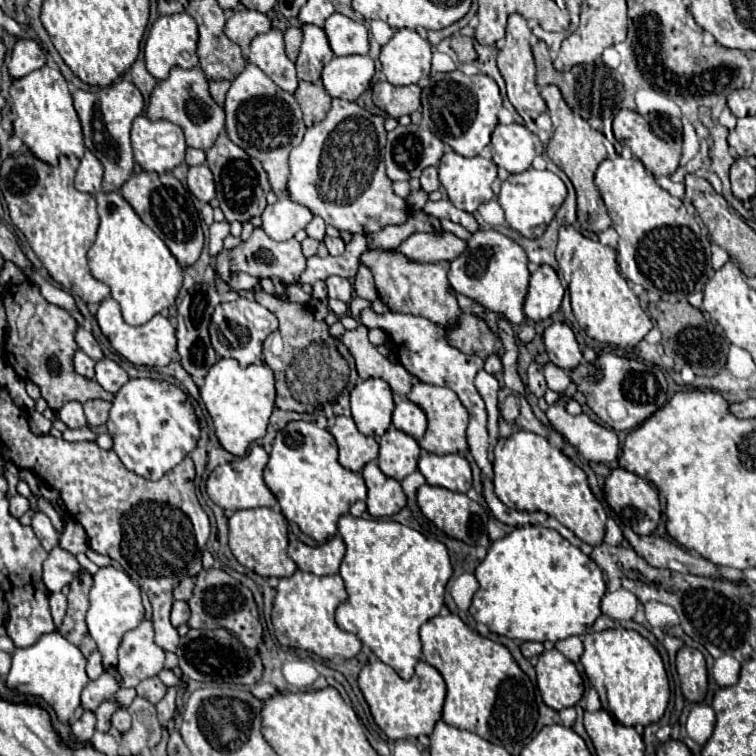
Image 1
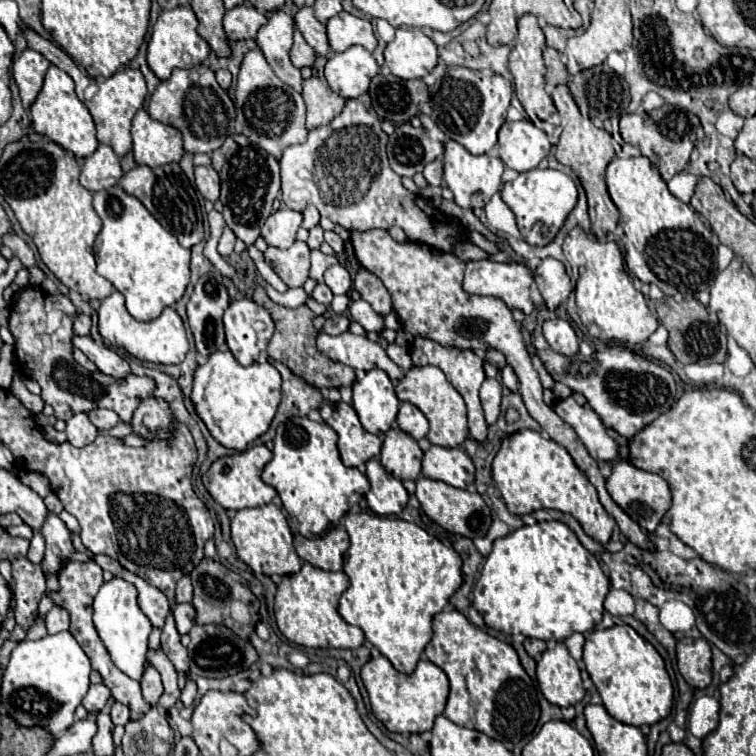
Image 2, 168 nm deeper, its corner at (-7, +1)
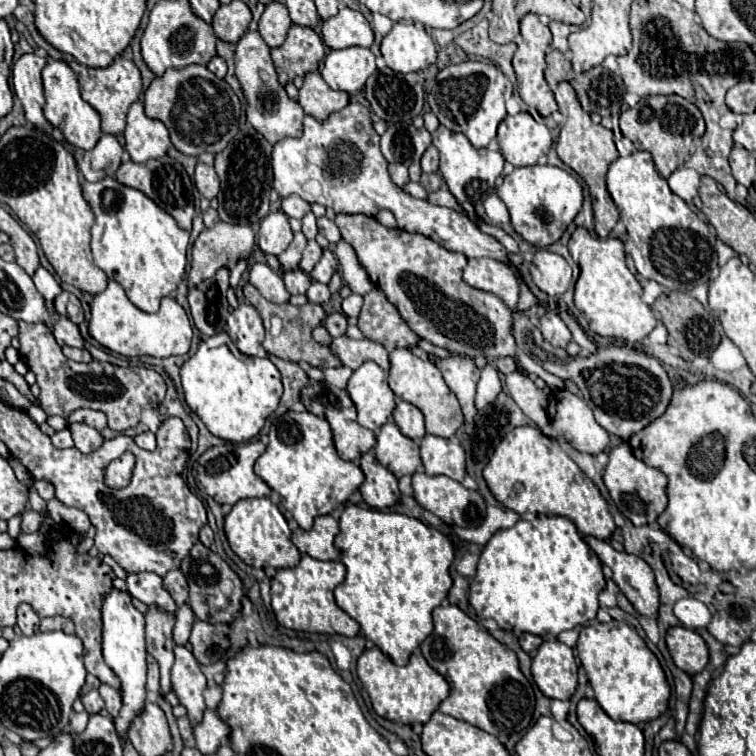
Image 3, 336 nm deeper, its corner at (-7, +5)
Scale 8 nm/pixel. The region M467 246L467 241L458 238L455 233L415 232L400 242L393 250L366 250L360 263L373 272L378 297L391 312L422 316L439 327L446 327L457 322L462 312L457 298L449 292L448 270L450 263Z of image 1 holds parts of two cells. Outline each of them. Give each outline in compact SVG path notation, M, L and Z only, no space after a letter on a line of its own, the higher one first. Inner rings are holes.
M415 232L395 247L395 252L407 258L409 262L418 264L433 264L437 262L453 261L462 254L467 241L458 238L455 233L443 232Z
M366 250L360 263L368 266L373 272L378 297L391 312L422 316L434 322L439 327L446 327L457 322L462 312L457 298L449 292L448 270L450 262L443 261L433 264L418 264L409 262L403 255L393 250Z

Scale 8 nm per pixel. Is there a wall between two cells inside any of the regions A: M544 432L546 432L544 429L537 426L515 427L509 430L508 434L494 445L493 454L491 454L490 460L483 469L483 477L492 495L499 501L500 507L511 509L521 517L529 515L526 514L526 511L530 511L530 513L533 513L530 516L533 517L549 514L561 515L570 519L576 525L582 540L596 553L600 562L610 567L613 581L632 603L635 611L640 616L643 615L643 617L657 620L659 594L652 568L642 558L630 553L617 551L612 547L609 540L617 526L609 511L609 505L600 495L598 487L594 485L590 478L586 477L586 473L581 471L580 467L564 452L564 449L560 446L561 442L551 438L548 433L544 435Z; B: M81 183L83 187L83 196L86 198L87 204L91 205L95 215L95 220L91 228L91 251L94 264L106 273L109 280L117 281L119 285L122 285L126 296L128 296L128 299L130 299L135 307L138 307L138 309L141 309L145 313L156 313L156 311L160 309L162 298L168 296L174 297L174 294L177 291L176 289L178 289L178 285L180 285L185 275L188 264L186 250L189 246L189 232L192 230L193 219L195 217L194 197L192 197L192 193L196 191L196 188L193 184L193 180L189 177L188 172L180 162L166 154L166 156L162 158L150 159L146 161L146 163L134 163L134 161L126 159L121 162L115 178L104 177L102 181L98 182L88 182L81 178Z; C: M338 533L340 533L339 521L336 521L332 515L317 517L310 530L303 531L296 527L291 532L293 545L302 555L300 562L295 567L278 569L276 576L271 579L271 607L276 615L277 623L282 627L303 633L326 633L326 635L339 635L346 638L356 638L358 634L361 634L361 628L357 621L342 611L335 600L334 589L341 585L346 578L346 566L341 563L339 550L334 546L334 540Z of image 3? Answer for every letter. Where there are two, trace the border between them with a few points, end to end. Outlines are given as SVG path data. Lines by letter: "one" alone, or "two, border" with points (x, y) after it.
A: two, border (581, 535), (587, 534), (608, 540)
B: two, border (114, 178), (127, 186), (137, 188), (143, 192), (165, 210), (181, 228), (188, 232)
C: two, border (302, 555), (304, 553), (308, 554), (319, 560), (340, 560)

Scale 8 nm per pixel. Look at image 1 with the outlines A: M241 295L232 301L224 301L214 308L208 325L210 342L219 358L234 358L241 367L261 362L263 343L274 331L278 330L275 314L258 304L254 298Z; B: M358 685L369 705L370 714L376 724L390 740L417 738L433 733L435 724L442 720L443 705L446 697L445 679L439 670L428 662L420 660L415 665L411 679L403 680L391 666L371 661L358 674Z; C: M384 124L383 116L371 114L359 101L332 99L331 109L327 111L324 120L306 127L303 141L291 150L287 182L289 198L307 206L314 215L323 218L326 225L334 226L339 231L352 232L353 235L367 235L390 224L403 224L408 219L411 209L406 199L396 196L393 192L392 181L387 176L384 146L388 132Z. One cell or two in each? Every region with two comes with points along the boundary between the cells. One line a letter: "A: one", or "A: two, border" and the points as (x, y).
A: one
B: one
C: one

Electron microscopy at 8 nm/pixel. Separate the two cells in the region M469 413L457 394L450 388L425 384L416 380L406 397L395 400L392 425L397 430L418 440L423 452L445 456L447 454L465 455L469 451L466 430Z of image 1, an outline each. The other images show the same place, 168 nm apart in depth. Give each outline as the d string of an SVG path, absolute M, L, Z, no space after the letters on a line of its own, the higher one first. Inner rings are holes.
M416 380L406 398L420 406L425 415L427 415L427 431L425 431L423 438L418 441L423 452L435 454L436 456L445 456L447 454L465 455L469 451L466 433L469 413L453 390Z
M402 397L395 400L392 425L420 441L428 428L427 415L415 402Z

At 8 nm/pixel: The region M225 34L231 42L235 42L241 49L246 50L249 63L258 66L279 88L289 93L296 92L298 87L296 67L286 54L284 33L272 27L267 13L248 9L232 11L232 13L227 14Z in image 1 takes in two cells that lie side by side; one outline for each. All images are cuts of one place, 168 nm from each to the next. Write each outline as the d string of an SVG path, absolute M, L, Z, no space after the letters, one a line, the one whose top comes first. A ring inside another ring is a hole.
M244 9L227 14L225 34L231 42L235 42L246 51L258 34L267 33L271 29L272 22L267 13Z
M272 27L267 33L258 34L251 41L250 47L247 49L247 57L249 63L255 64L260 70L267 75L270 80L273 80L279 88L286 92L294 93L298 87L298 77L296 74L295 63L289 60L286 54L286 46L284 42L284 33Z

